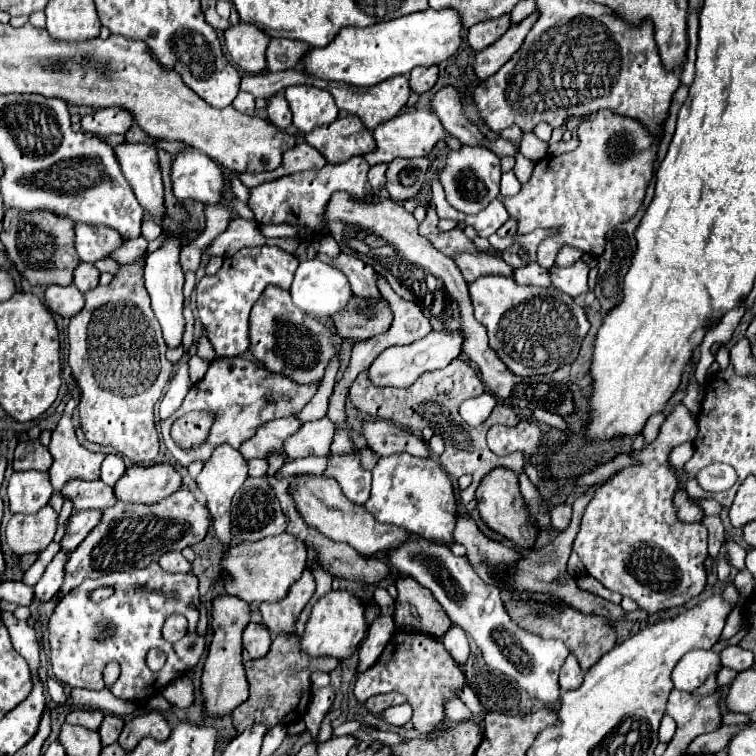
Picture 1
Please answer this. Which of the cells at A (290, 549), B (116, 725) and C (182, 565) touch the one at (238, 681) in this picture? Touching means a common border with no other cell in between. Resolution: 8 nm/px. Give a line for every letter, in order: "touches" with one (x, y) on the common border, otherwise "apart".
A: touches (237, 597)
B: apart
C: apart

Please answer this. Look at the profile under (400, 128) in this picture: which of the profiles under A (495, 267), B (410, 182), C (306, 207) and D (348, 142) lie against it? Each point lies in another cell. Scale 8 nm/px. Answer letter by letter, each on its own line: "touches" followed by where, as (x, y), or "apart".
A: apart
B: touches (407, 157)
C: touches (366, 161)
D: touches (375, 144)

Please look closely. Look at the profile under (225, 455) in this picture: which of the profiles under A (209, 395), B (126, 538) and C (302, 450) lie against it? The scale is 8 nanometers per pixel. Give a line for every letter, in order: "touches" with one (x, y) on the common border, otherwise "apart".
A: touches (220, 445)
B: touches (209, 515)
C: apart

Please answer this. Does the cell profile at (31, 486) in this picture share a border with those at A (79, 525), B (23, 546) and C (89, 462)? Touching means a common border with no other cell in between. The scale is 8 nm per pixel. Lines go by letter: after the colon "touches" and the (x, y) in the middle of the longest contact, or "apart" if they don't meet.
A: apart
B: touches (31, 513)
C: touches (50, 481)

